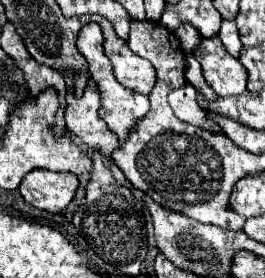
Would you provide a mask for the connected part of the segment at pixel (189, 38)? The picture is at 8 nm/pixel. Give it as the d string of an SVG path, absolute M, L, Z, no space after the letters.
M190 23L180 25L178 31L176 31L176 37L180 39L182 49L184 49L186 53L190 53L194 47L198 47L198 43L200 43L200 39L202 39L200 33L198 33L198 29L194 29Z

